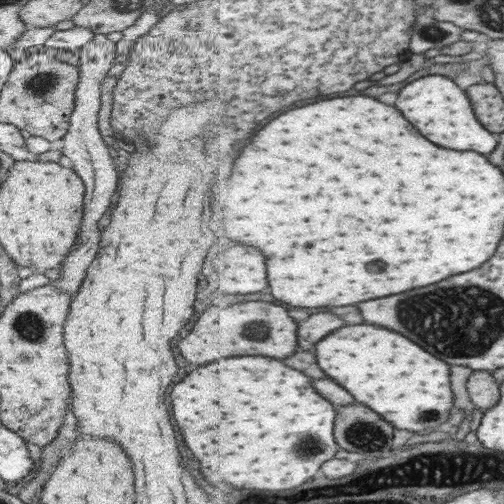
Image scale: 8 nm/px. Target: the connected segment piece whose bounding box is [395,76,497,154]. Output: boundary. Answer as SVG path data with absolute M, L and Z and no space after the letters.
M425 76L411 82L401 90L395 106L411 118L411 124L415 124L421 134L427 134L427 138L431 138L431 142L439 142L439 146L453 150L475 150L481 154L491 154L497 148L497 136L479 124L465 90L461 90L447 76Z

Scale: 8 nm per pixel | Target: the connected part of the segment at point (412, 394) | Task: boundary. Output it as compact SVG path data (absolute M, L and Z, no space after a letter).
M373 324L345 326L317 344L317 362L327 376L395 428L429 433L443 422L447 426L453 413L449 364L393 330Z

